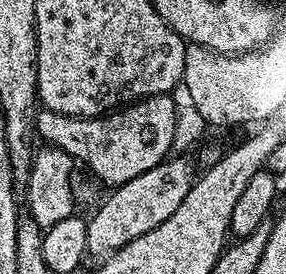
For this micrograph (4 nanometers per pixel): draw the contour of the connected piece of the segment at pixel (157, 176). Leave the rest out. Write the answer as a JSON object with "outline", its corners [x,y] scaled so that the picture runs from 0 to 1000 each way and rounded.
{"outline":[[[608,577],[570,580],[531,617],[490,631],[490,646],[462,646],[462,661],[423,668],[416,682],[395,686],[381,701],[385,715],[332,763],[329,788],[311,788],[301,818],[297,912],[311,927],[318,916],[322,927],[343,931],[339,938],[367,938],[413,916],[434,894],[448,894],[448,880],[462,880],[476,865],[503,865],[503,850],[517,850],[517,836],[545,836],[545,821],[559,821],[559,807],[587,807],[587,792],[601,792],[601,777],[615,777],[615,748],[629,748],[629,734],[643,734],[643,719],[657,704],[671,635],[664,639],[664,609],[643,584]]]}

